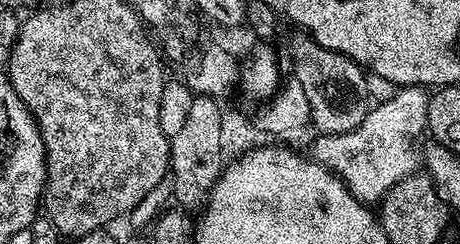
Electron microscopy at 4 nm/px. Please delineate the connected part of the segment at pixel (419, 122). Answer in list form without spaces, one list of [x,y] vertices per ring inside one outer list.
[[[401,87],[392,100],[369,107],[362,126],[342,134],[317,135],[310,151],[311,159],[339,176],[362,203],[379,205],[395,184],[421,167],[422,152],[418,144],[416,148],[416,139],[425,135],[428,126],[428,97],[423,87]]]

